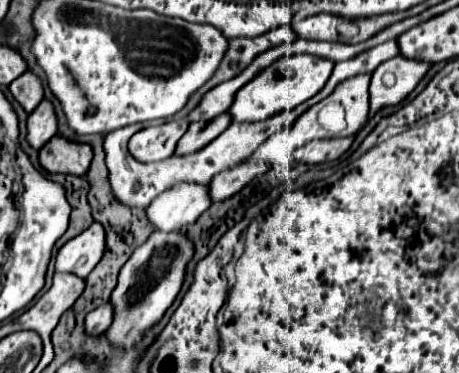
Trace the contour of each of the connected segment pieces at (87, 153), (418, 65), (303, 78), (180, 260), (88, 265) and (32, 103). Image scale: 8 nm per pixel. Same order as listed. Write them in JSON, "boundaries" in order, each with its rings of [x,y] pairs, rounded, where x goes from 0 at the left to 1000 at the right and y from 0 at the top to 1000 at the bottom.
{"boundaries":[[[[122,359],[87,397],[87,440],[113,466],[183,472],[200,434],[200,397],[192,386],[153,381]]],[[[858,150],[832,166],[810,193],[806,220],[806,311],[841,284],[867,284],[928,204],[941,172],[919,161],[880,161],[880,150]]],[[[649,145],[649,150],[619,150],[588,172],[580,188],[571,188],[553,214],[532,225],[510,263],[510,279],[501,284],[501,306],[510,327],[562,327],[580,322],[597,306],[610,306],[619,295],[645,290],[649,279],[667,273],[684,252],[693,252],[706,225],[715,220],[723,198],[728,166],[723,161],[702,161],[697,150],[675,150],[675,145]]],[[[392,617],[331,622],[327,643],[292,670],[292,686],[283,686],[283,697],[266,713],[266,729],[257,735],[257,767],[240,794],[240,810],[248,815],[248,863],[231,885],[231,901],[248,928],[275,933],[296,922],[309,890],[331,879],[357,847],[401,761],[405,708],[418,697],[418,686],[423,654],[414,654],[414,638]]],[[[205,595],[192,617],[148,643],[122,686],[122,729],[157,729],[174,745],[187,745],[200,718],[218,702],[227,681],[227,611]]],[[[65,188],[52,193],[48,204],[39,204],[26,225],[22,225],[22,247],[31,257],[35,273],[48,279],[48,290],[65,306],[87,268],[96,263],[96,231],[92,214],[83,204],[74,204]]]]}

